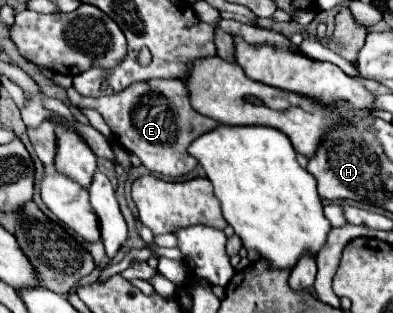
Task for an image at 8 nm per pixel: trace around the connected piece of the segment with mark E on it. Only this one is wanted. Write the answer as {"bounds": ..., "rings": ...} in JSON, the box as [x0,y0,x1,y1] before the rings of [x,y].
{"bounds":[68,80,218,176],"rings":[[[146,80],[134,82],[126,90],[100,98],[84,98],[74,88],[68,88],[68,98],[78,108],[94,108],[102,114],[104,122],[110,126],[118,144],[134,152],[150,172],[160,172],[164,176],[184,176],[196,168],[196,160],[188,154],[190,142],[194,142],[204,132],[218,126],[216,120],[206,118],[192,110],[190,98],[186,96],[182,80]]]}

